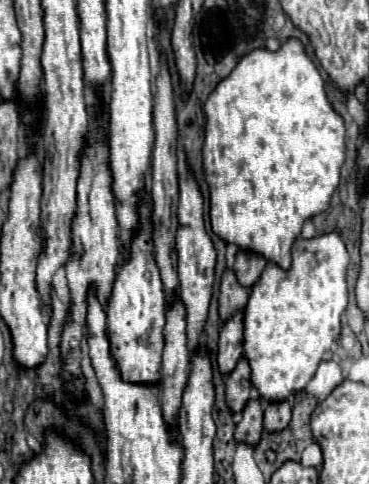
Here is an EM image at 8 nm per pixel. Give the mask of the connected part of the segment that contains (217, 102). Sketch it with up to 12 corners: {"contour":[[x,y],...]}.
{"contour":[[297,38],[205,102],[213,232],[287,270],[345,162]]}

